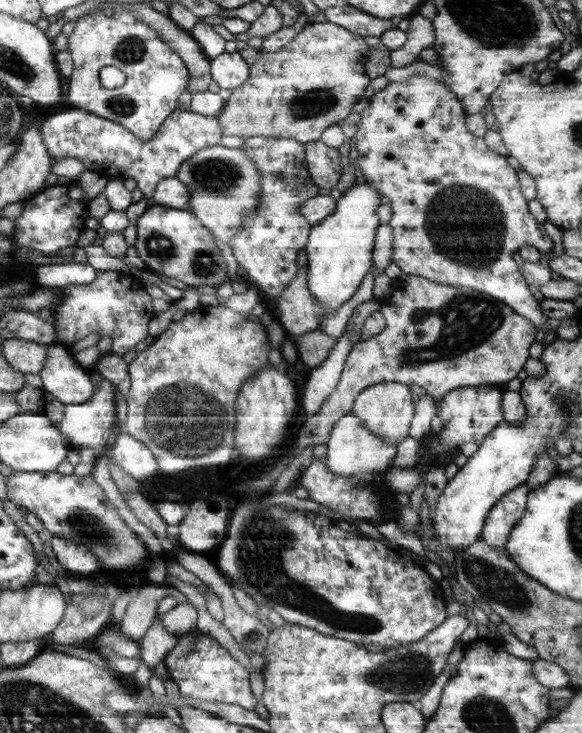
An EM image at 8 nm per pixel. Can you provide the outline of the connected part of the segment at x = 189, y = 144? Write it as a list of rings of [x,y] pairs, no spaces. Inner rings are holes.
[[[66,110],[66,112],[56,112],[56,114],[46,114],[46,122],[42,123],[41,135],[45,141],[46,148],[49,149],[49,155],[53,156],[57,162],[63,158],[75,158],[84,164],[84,168],[94,172],[106,174],[111,171],[111,175],[117,174],[119,178],[134,178],[138,190],[141,190],[143,197],[135,203],[130,204],[126,209],[129,225],[136,224],[136,220],[145,212],[147,201],[153,197],[156,185],[164,178],[176,176],[180,166],[185,160],[200,152],[203,148],[218,145],[222,140],[222,129],[216,117],[201,116],[187,110],[178,110],[170,114],[169,119],[161,124],[157,134],[150,140],[144,140],[137,137],[133,132],[124,128],[121,124],[112,121],[106,121],[101,117],[82,112],[82,110]]]

